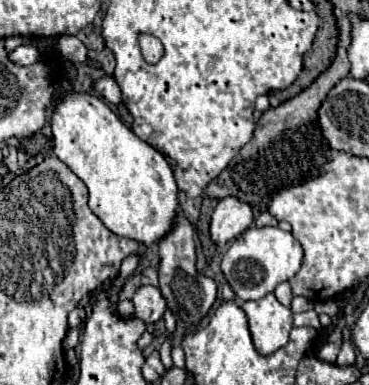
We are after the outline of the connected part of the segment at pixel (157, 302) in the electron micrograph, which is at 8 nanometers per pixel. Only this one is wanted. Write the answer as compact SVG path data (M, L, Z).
M142 285L136 291L132 303L136 309L136 317L144 319L146 323L156 323L166 311L166 301L164 301L160 289L154 285Z

